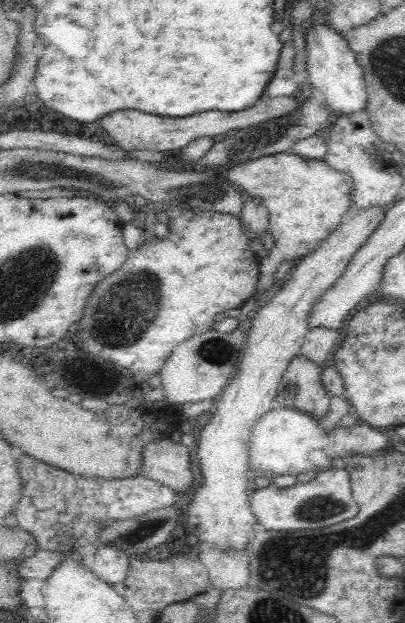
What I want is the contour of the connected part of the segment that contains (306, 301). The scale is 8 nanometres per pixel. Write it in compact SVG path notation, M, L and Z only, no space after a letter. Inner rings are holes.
M387 205L369 206L359 210L345 224L340 223L325 240L319 242L313 252L296 261L288 276L261 302L261 309L251 316L251 327L244 340L236 373L220 393L215 413L211 414L205 428L200 430L197 456L203 478L193 489L195 494L187 506L187 524L183 524L189 526L195 539L225 551L246 550L248 534L257 520L247 495L247 484L251 482L249 442L253 425L276 408L281 378L291 359L300 356L300 348L309 330L307 318L313 304L345 272L349 260L384 219L387 208Z

